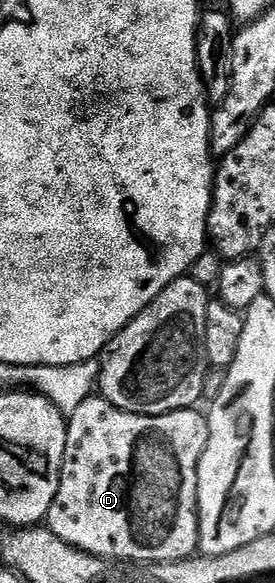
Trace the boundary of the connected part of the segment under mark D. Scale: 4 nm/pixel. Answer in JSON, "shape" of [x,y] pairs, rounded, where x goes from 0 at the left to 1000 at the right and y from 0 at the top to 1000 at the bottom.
{"shape":[[[342,679],[302,686],[302,693],[287,693],[287,700],[273,700],[265,710],[247,712],[244,717],[244,768],[229,782],[229,798],[222,799],[222,822],[215,823],[215,844],[200,844],[200,858],[185,858],[185,871],[178,873],[178,885],[171,901],[185,913],[200,913],[200,919],[215,919],[215,926],[229,926],[244,933],[258,933],[273,940],[287,940],[320,950],[342,950],[349,957],[371,961],[400,961],[415,957],[418,962],[440,964],[527,964],[524,967],[553,967],[564,964],[647,964],[669,957],[705,955],[720,949],[724,938],[716,928],[724,926],[724,885],[716,883],[716,846],[724,844],[724,789],[738,782],[738,775],[753,768],[753,755],[760,753],[760,720],[742,708],[727,710],[727,702],[691,700],[684,703],[640,703],[618,710],[465,710],[433,700],[418,700],[418,693],[404,693],[385,683]]]}

